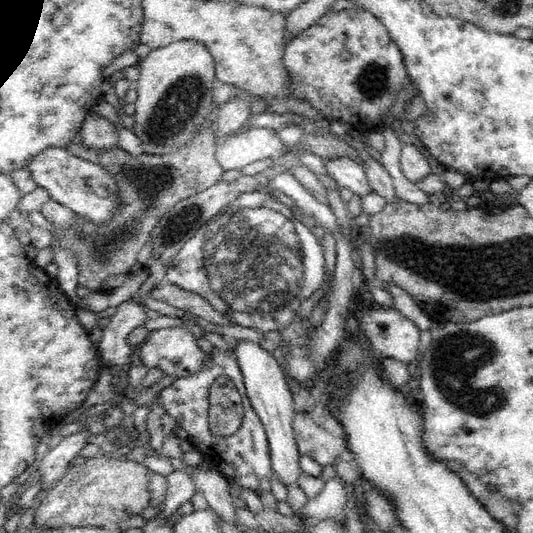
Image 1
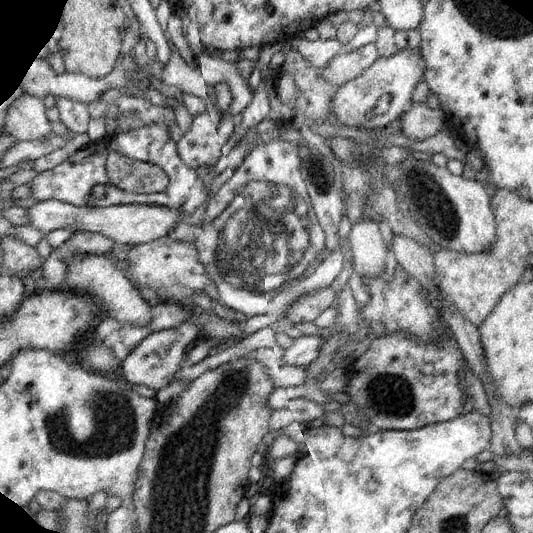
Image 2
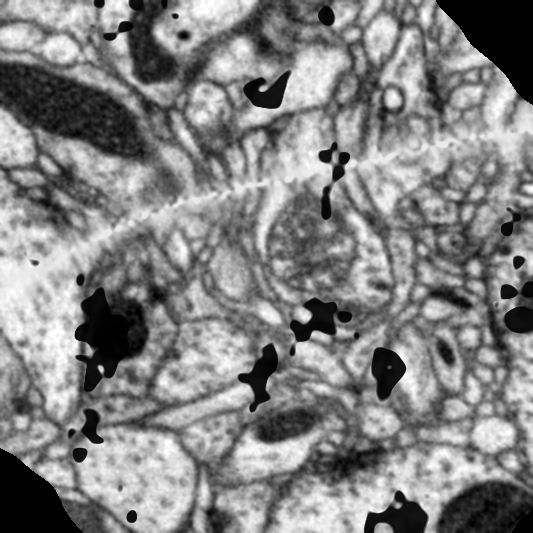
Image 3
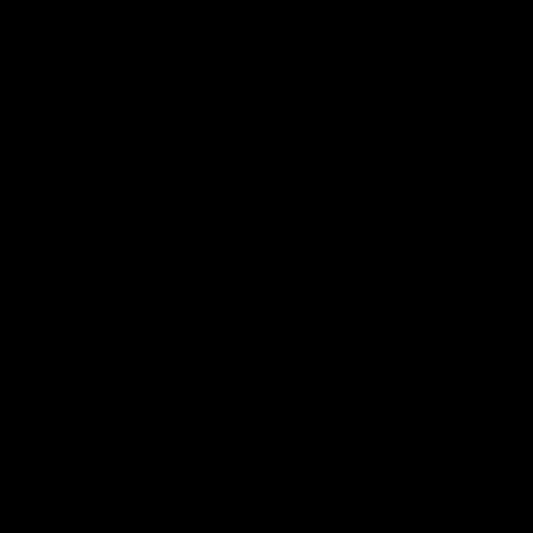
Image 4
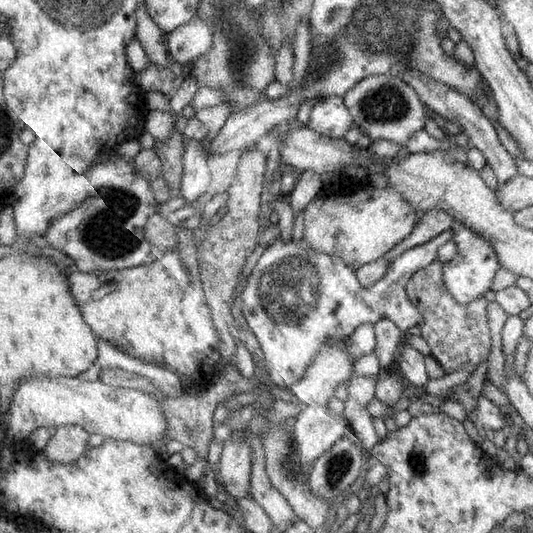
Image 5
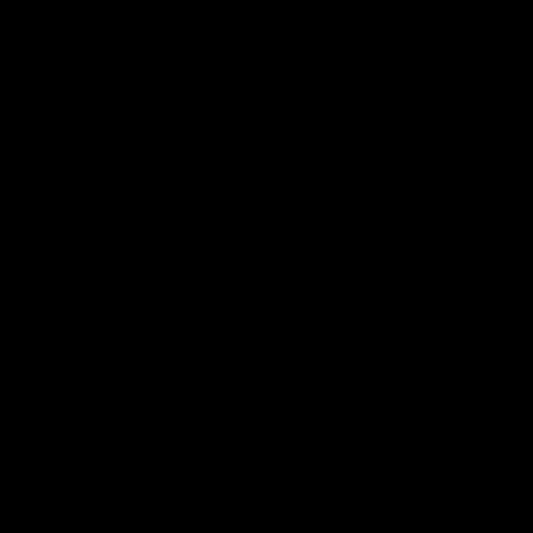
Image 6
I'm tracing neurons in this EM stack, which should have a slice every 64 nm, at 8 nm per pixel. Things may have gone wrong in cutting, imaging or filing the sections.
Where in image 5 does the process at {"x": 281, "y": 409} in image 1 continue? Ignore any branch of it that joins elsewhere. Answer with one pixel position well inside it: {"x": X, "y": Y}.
{"x": 522, "y": 193}

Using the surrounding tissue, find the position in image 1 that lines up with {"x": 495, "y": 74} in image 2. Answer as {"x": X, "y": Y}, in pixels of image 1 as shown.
{"x": 34, "y": 83}

